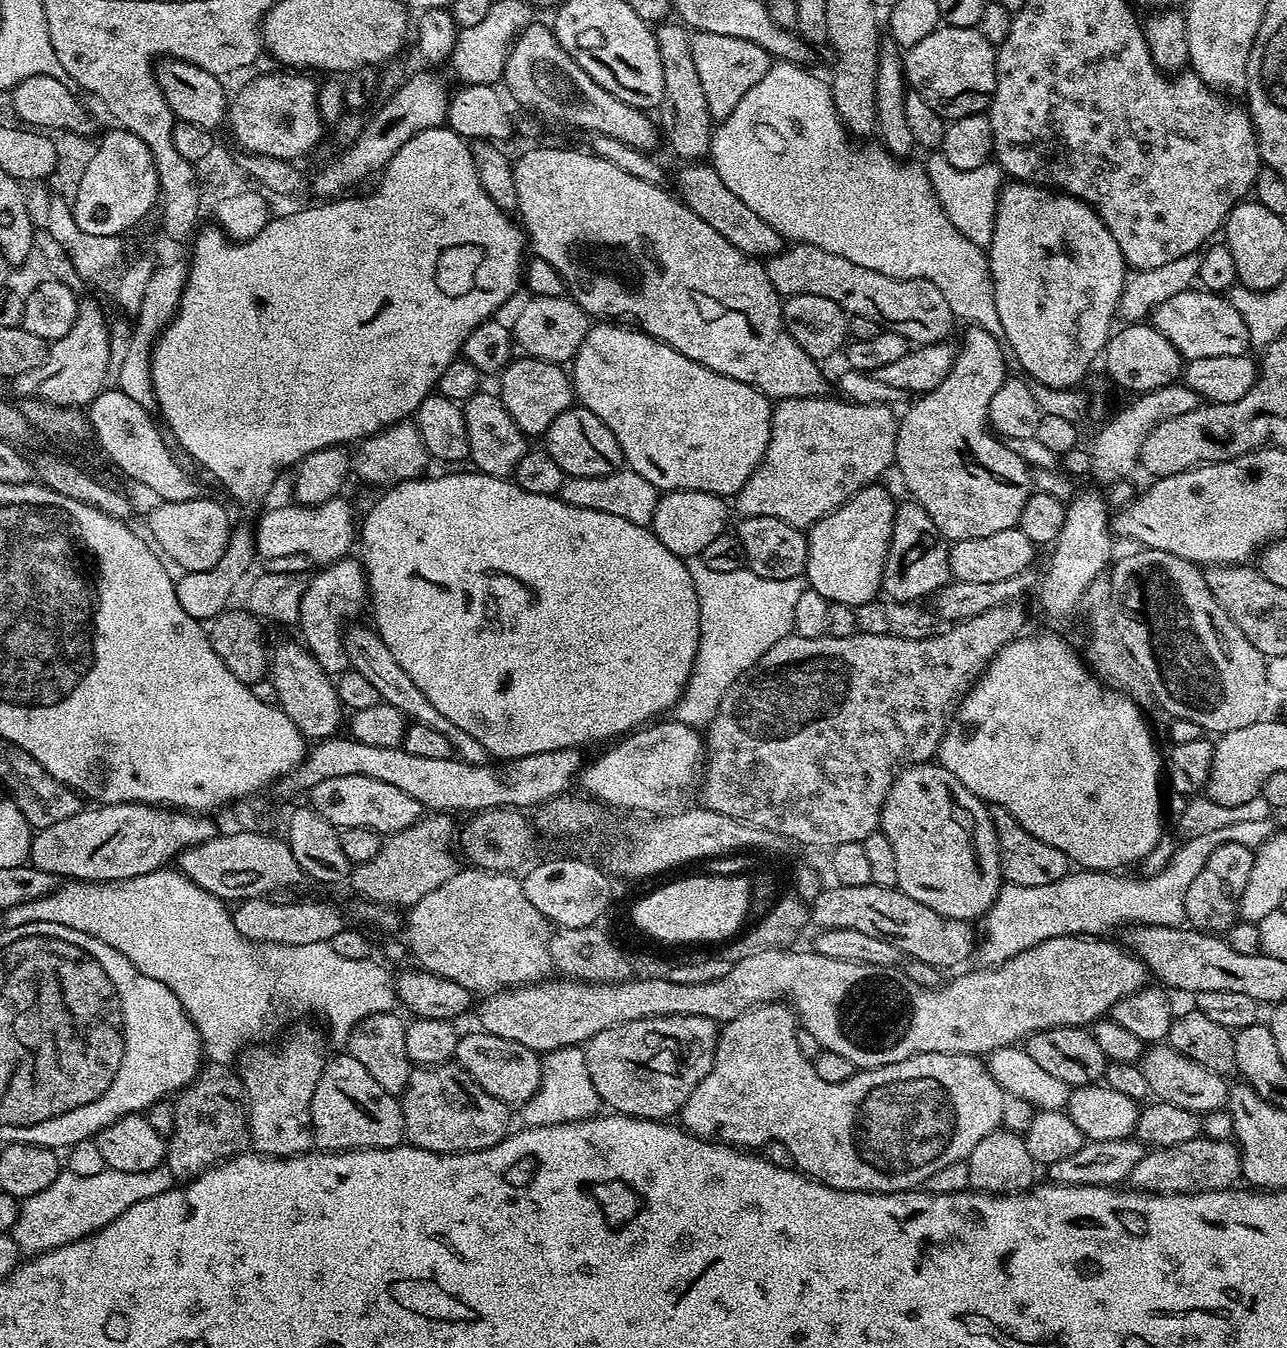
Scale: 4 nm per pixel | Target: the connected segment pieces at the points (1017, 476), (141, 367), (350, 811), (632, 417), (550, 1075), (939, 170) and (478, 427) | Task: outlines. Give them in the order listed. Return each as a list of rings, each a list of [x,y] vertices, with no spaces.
[[[968,326],[963,330],[964,345],[959,345],[950,374],[942,378],[933,392],[917,395],[913,399],[916,401],[907,405],[908,413],[899,417],[896,426],[895,471],[900,471],[907,495],[934,518],[934,526],[938,526],[941,536],[949,542],[986,538],[986,534],[998,534],[998,530],[1017,527],[1022,506],[1026,506],[1034,491],[1032,468],[1018,458],[989,425],[990,400],[1009,375],[999,339],[981,328]]]
[[[172,262],[153,269],[151,278],[144,291],[141,306],[137,310],[138,326],[134,330],[134,338],[129,342],[124,358],[118,368],[117,387],[131,397],[140,406],[149,411],[155,411],[156,396],[152,390],[152,346],[157,336],[163,332],[165,325],[176,315],[179,308],[182,290],[187,280],[187,265]]]
[[[351,776],[350,778],[326,778],[326,782],[318,782],[310,790],[310,807],[326,822],[330,822],[337,830],[341,828],[369,828],[381,834],[391,834],[406,830],[407,827],[415,823],[422,816],[420,803],[410,794],[403,790],[398,790],[398,786],[389,786],[387,782],[378,782],[378,778],[362,778],[361,776]]]
[[[616,322],[600,323],[604,324],[598,325],[597,328],[596,325],[589,327],[578,354],[570,361],[570,379],[575,399],[598,418],[602,418],[602,422],[606,422],[606,426],[610,426],[610,434],[614,434],[614,438],[618,438],[618,446],[624,455],[625,465],[633,472],[642,474],[642,478],[646,478],[646,482],[653,484],[661,493],[702,490],[703,492],[712,492],[715,496],[735,497],[736,493],[742,490],[742,486],[746,486],[750,474],[754,474],[754,470],[766,454],[766,446],[770,442],[770,430],[772,429],[773,405],[770,403],[769,397],[762,395],[758,389],[752,388],[746,382],[738,382],[726,374],[718,374],[714,370],[686,358],[686,354],[674,350],[660,340],[655,340],[652,336],[647,336],[635,327],[621,326]]]
[[[559,1048],[547,1053],[542,1060],[540,1085],[529,1100],[519,1105],[518,1116],[529,1128],[569,1124],[575,1120],[588,1120],[601,1111],[602,1101],[594,1082],[590,1082],[590,1070],[586,1070],[584,1048]]]
[[[936,150],[929,156],[932,157],[926,163],[928,177],[950,222],[954,222],[954,230],[979,248],[987,249],[994,234],[1000,190],[1006,183],[1004,171],[995,162],[977,166],[975,170],[957,170],[955,166],[950,166],[950,162],[946,162],[943,152]]]
[[[481,390],[463,403],[466,432],[470,441],[469,461],[479,472],[490,477],[511,477],[525,454],[530,450],[529,437],[510,417],[497,393]]]

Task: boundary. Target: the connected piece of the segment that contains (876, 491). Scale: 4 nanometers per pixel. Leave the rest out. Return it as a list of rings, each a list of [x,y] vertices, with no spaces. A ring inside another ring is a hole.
[[[880,482],[867,484],[846,503],[807,529],[806,584],[828,604],[844,603],[856,609],[862,602],[870,602],[881,595],[884,563],[890,546],[890,534],[894,530],[897,505],[882,485]]]

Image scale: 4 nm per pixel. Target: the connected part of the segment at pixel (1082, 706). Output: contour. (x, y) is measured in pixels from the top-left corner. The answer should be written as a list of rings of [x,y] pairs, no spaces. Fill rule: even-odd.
[[[1040,632],[1037,636],[1021,635],[1011,644],[1004,644],[993,658],[984,667],[984,671],[976,677],[976,681],[964,693],[951,717],[950,723],[944,729],[944,736],[940,740],[938,763],[958,778],[962,785],[970,790],[985,804],[997,804],[1010,814],[1014,814],[1022,830],[1030,830],[1034,838],[1046,842],[1046,846],[1054,846],[1066,854],[1069,861],[1077,869],[1089,872],[1116,872],[1124,870],[1127,864],[1139,865],[1154,846],[1165,835],[1164,824],[1160,821],[1160,780],[1162,784],[1162,752],[1156,749],[1156,740],[1144,721],[1141,705],[1137,704],[1131,696],[1109,686],[1105,686],[1100,677],[1095,675],[1087,663],[1082,659],[1081,653],[1076,652],[1060,636],[1052,632]]]

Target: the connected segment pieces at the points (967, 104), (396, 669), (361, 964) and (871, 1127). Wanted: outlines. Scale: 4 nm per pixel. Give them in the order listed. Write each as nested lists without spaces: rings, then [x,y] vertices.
[[[941,26],[903,53],[904,78],[907,87],[926,98],[945,121],[979,116],[991,105],[996,89],[996,53],[997,49],[976,28]]]
[[[365,624],[349,627],[344,633],[344,649],[349,669],[363,674],[372,683],[374,690],[378,690],[383,703],[402,710],[404,715],[415,723],[430,726],[434,730],[438,730],[438,734],[446,734],[446,738],[452,743],[455,755],[459,759],[471,764],[489,763],[490,757],[486,746],[482,746],[482,742],[478,742],[478,738],[470,738],[470,734],[466,734],[466,730],[458,730],[458,726],[454,726],[454,722],[450,722],[450,718],[442,718],[442,714],[438,714],[438,710],[434,710],[434,706],[430,706],[430,702],[426,702],[426,694],[422,694],[422,690],[418,690],[418,686],[414,686],[414,682],[410,682],[410,674],[406,674],[406,670],[402,670],[402,666],[398,666],[398,662],[394,662],[394,654],[390,654],[386,642],[382,642],[375,627]]]
[[[179,870],[168,871],[142,874],[129,880],[110,880],[107,884],[68,882],[65,888],[64,885],[57,887],[49,896],[7,909],[3,923],[17,928],[30,922],[58,922],[58,926],[82,930],[82,934],[90,934],[98,938],[98,942],[114,946],[114,950],[146,974],[146,978],[162,982],[162,986],[175,994],[198,1030],[207,1059],[214,1064],[228,1064],[232,1052],[239,1053],[240,1044],[248,1036],[262,1035],[272,1015],[291,1000],[296,1007],[321,1016],[328,1023],[333,1038],[340,1042],[347,1041],[353,1026],[370,1014],[391,1012],[397,1007],[393,973],[388,973],[376,958],[341,958],[326,941],[304,946],[252,943],[235,929],[232,912],[225,901],[190,882]]]
[[[784,1002],[759,1004],[748,1012],[743,1012],[738,1018],[727,1021],[720,1028],[720,1041],[716,1044],[714,1066],[710,1066],[710,1074],[694,1086],[694,1094],[686,1098],[682,1109],[683,1127],[693,1136],[701,1138],[719,1137],[723,1143],[733,1145],[741,1150],[760,1150],[771,1140],[781,1140],[794,1156],[794,1164],[805,1176],[817,1180],[839,1192],[907,1192],[923,1185],[930,1174],[938,1174],[945,1166],[950,1166],[959,1160],[967,1161],[968,1156],[986,1138],[986,1134],[997,1131],[1002,1125],[1002,1110],[1006,1093],[1002,1086],[990,1074],[987,1063],[979,1055],[962,1054],[961,1052],[927,1052],[906,1058],[902,1062],[883,1064],[877,1068],[857,1070],[846,1082],[825,1082],[814,1074],[812,1061],[808,1060],[798,1050],[796,1030],[798,1017],[791,1007]]]

